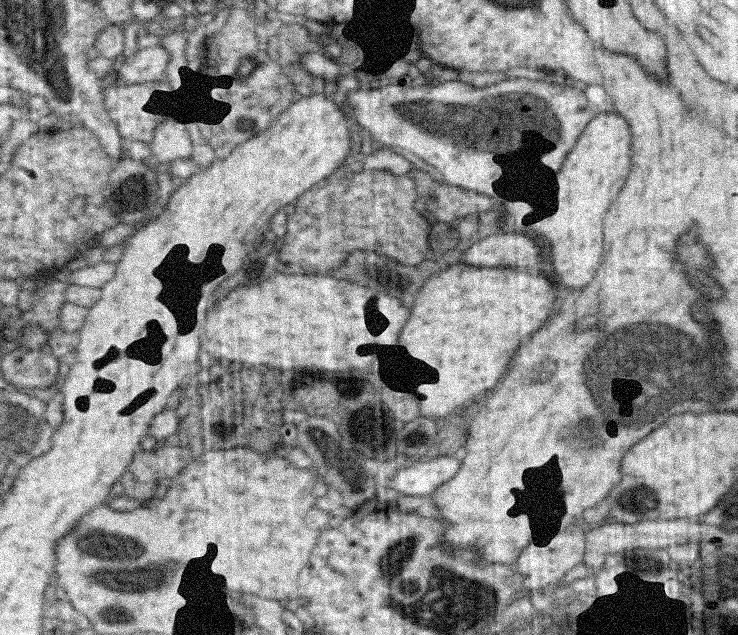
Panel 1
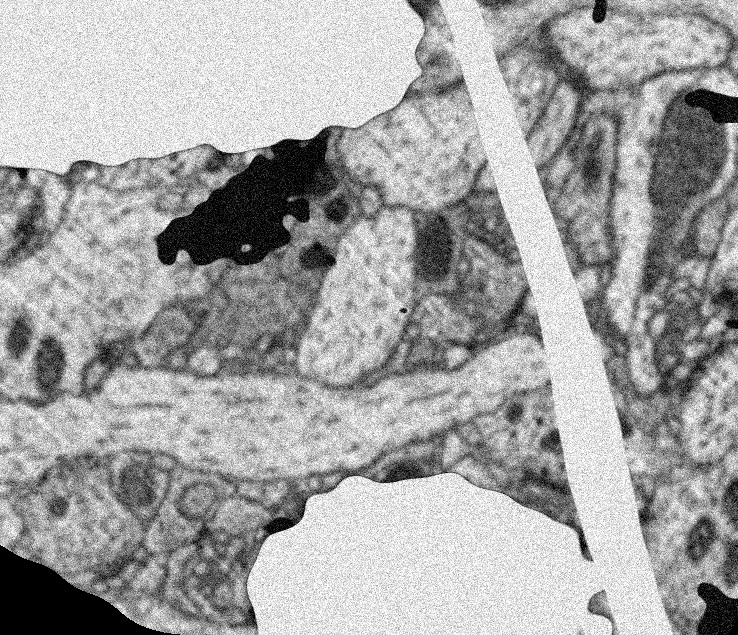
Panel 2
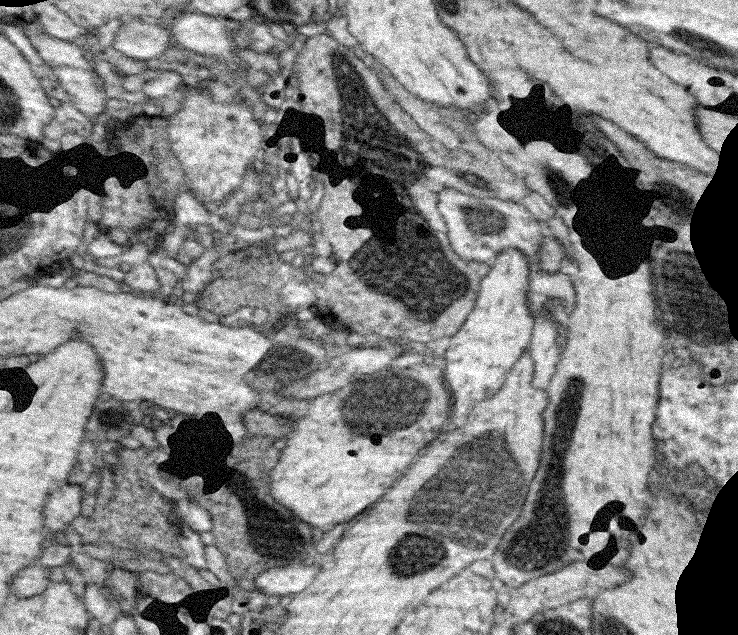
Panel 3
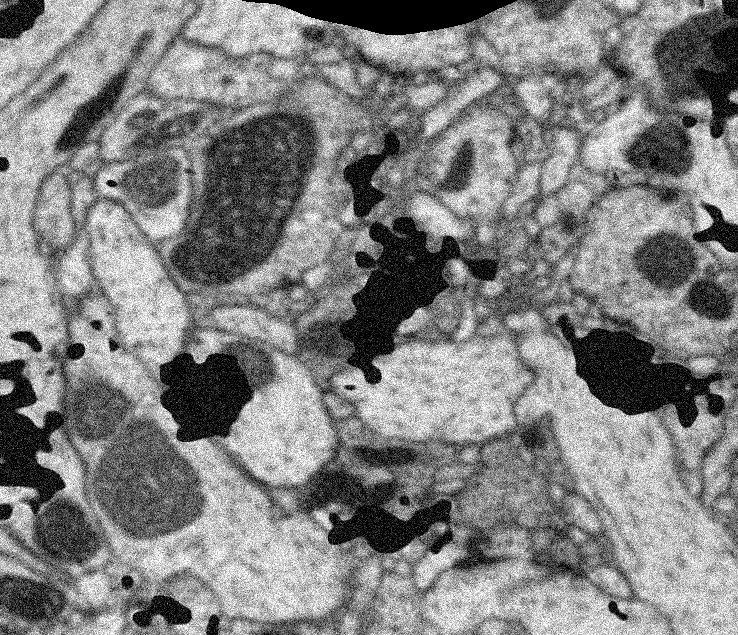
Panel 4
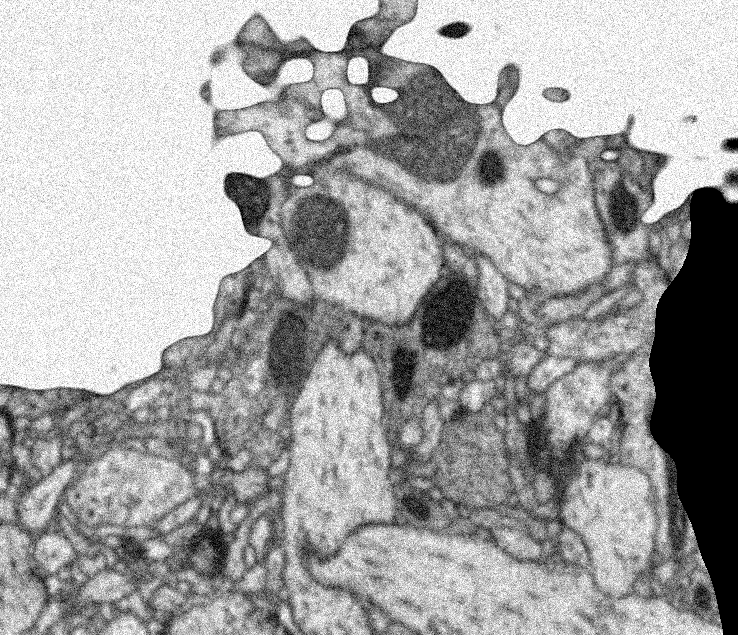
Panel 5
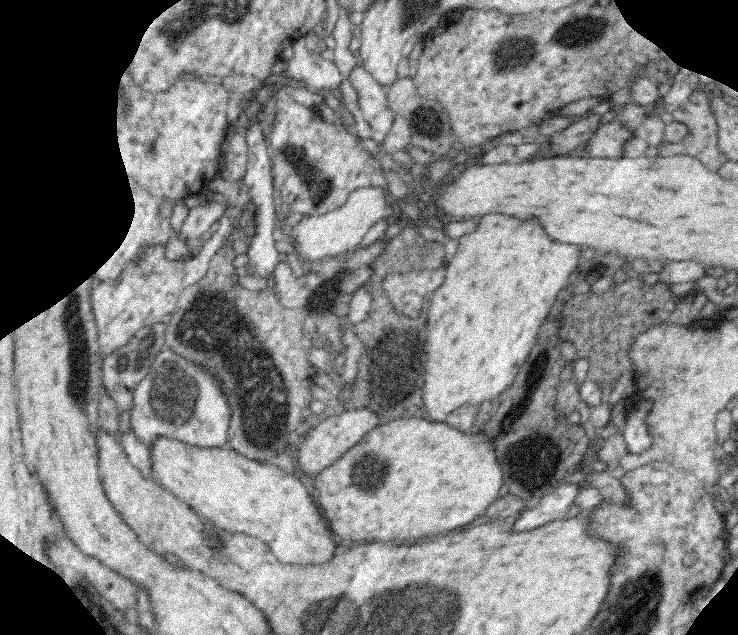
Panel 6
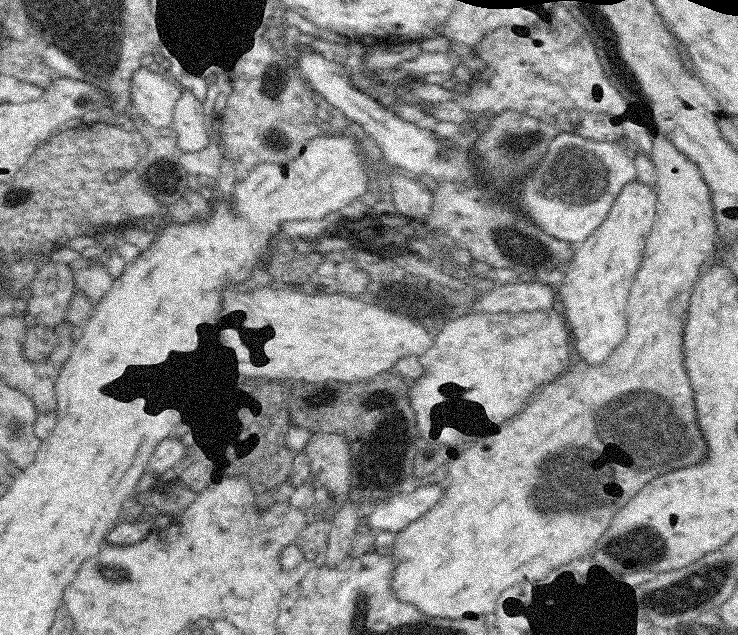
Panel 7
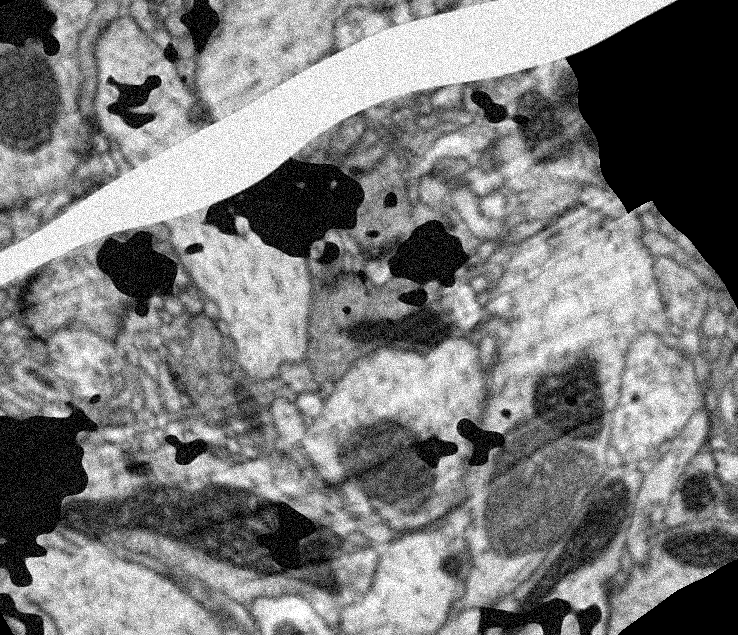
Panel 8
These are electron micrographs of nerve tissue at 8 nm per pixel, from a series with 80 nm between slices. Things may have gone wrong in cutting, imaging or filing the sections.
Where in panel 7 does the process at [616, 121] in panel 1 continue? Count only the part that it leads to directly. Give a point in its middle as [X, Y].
[482, 365]

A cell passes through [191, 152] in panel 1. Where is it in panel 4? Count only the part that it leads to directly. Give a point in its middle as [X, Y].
[566, 145]

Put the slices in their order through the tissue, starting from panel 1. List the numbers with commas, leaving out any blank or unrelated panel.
1, 2, 7, 6, 4, 5, 3, 8

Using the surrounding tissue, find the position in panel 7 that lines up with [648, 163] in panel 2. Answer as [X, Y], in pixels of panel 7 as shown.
[540, 204]

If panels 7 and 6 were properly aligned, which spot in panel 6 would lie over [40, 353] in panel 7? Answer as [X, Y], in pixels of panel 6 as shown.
[679, 138]

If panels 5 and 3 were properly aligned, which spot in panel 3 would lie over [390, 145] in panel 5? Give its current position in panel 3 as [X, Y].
[463, 469]

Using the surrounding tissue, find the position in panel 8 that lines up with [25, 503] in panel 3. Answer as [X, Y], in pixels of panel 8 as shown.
[326, 9]

